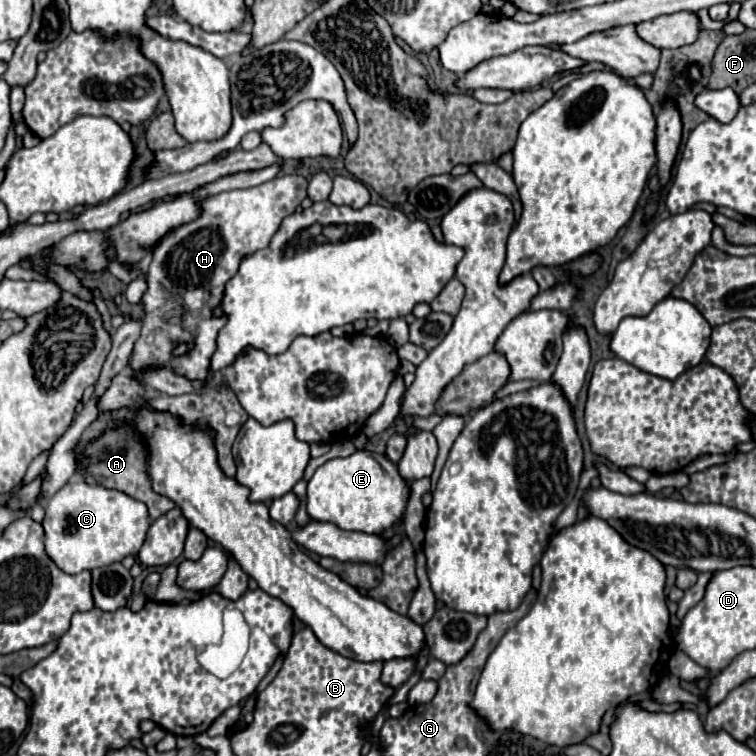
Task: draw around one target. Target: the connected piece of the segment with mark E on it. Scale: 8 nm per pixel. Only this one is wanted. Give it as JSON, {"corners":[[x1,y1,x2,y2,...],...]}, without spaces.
{"corners":[[356,451,350,457,344,459,332,459,326,461,322,467,316,469,314,477,308,481,308,497,306,497,306,509,308,515,314,521,326,521,334,523,344,531,362,531,362,533,382,533,394,525,400,525,404,521,404,511,408,503,410,487,400,477,398,467,380,453,368,453,368,451]]}

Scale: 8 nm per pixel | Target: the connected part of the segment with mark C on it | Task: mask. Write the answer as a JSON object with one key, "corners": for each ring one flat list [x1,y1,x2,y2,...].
{"corners":[[72,479,68,481,48,503,46,503,46,517,42,521,44,533,46,533,46,553,48,557,64,571,64,573,80,573,90,571,96,567,104,567,116,561,122,561,124,557,132,555,136,557,140,547,144,545,146,531,150,527,148,521,148,509,142,501,136,501,128,497,126,493,118,493,112,489,102,489,100,485,88,485,86,481]]}

